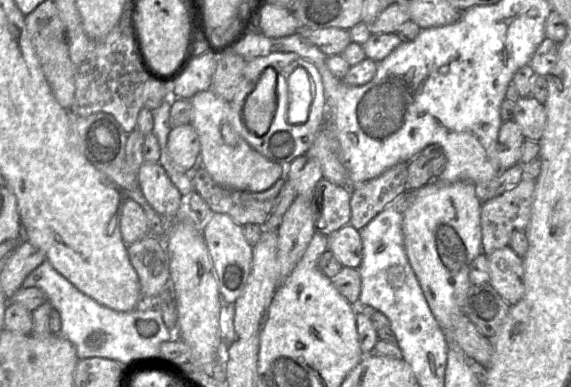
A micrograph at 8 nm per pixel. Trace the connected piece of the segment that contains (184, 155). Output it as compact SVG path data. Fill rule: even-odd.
M183 124L173 127L167 138L167 149L169 155L176 165L182 171L190 170L195 163L199 163L200 141L195 128L190 124Z

